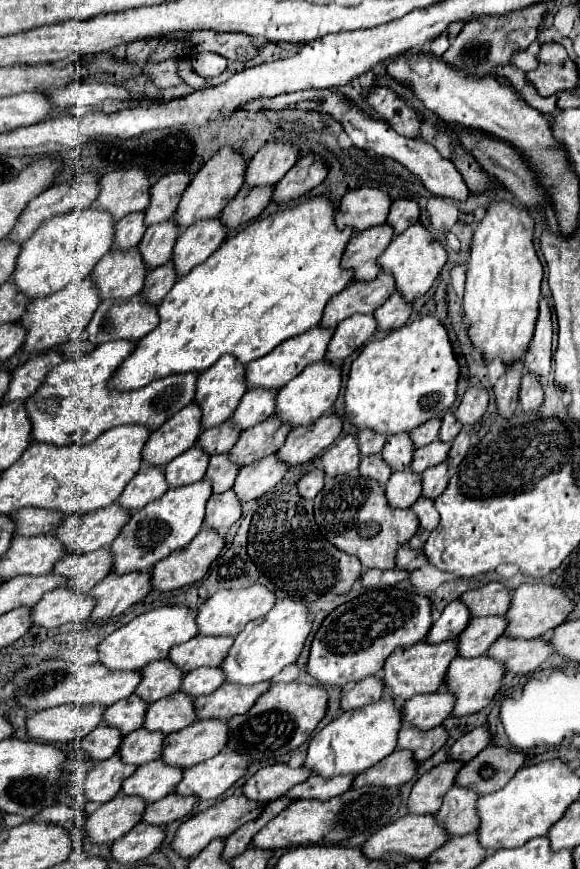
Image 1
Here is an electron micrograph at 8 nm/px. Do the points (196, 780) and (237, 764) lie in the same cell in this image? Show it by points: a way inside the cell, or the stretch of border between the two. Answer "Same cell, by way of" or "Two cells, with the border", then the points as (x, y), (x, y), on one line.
Same cell, by way of (218, 774)

